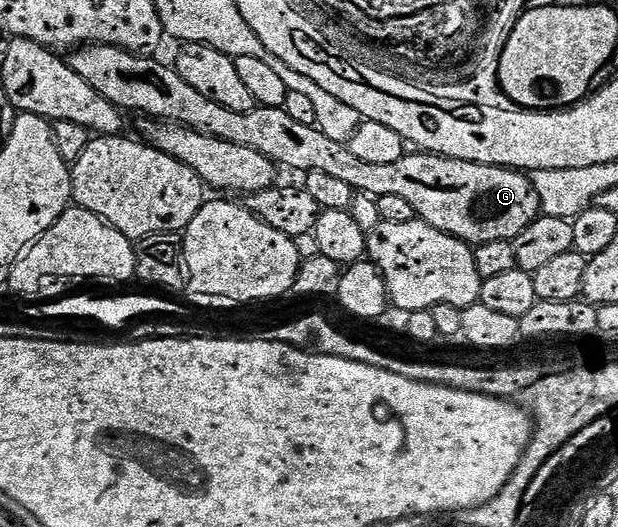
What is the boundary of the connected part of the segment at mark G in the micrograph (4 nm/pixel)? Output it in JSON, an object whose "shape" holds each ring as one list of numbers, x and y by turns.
{"shape":[[110,44,81,46,70,56,73,57,68,57,67,63,71,70,75,70,75,74,91,86,91,90,103,94,107,102,126,113,142,112,140,115,145,118,182,124,199,134,207,134,235,146,247,146,282,169,294,168,298,174,331,174,347,182,347,186,351,186,357,194,374,198,383,195,403,198,426,224,459,238,464,244,476,246,504,240,512,242,542,215,536,190,524,171,432,154,406,154,399,162,391,162,388,166,371,166,371,162,355,158,346,145,327,138,318,127,295,122,284,108,258,106,250,112,236,112,227,110,227,106,219,106,219,102,211,102,211,98,203,98,199,90,183,82,176,67,169,65,168,68,153,60,157,58,124,52,122,48]]}

